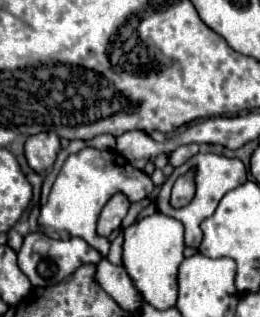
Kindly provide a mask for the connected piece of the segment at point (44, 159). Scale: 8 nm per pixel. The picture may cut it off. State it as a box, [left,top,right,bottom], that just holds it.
[24,132,60,174]

